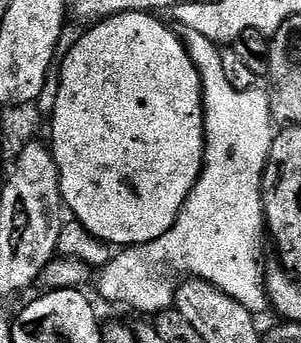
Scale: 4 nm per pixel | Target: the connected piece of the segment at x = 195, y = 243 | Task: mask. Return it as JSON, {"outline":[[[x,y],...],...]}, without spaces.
{"outline":[[[191,29],[184,30],[185,50],[191,55],[201,76],[203,103],[205,104],[205,163],[195,187],[185,200],[185,206],[177,221],[162,237],[145,245],[130,245],[101,273],[101,293],[109,301],[130,305],[141,313],[160,315],[175,305],[177,286],[182,279],[210,281],[217,289],[233,297],[254,315],[269,313],[269,294],[265,291],[266,270],[261,269],[261,244],[267,241],[265,203],[261,180],[265,177],[265,165],[270,164],[269,152],[275,136],[273,112],[269,106],[269,94],[264,88],[236,89],[231,87],[223,71],[222,46],[212,42],[207,35]]]}

